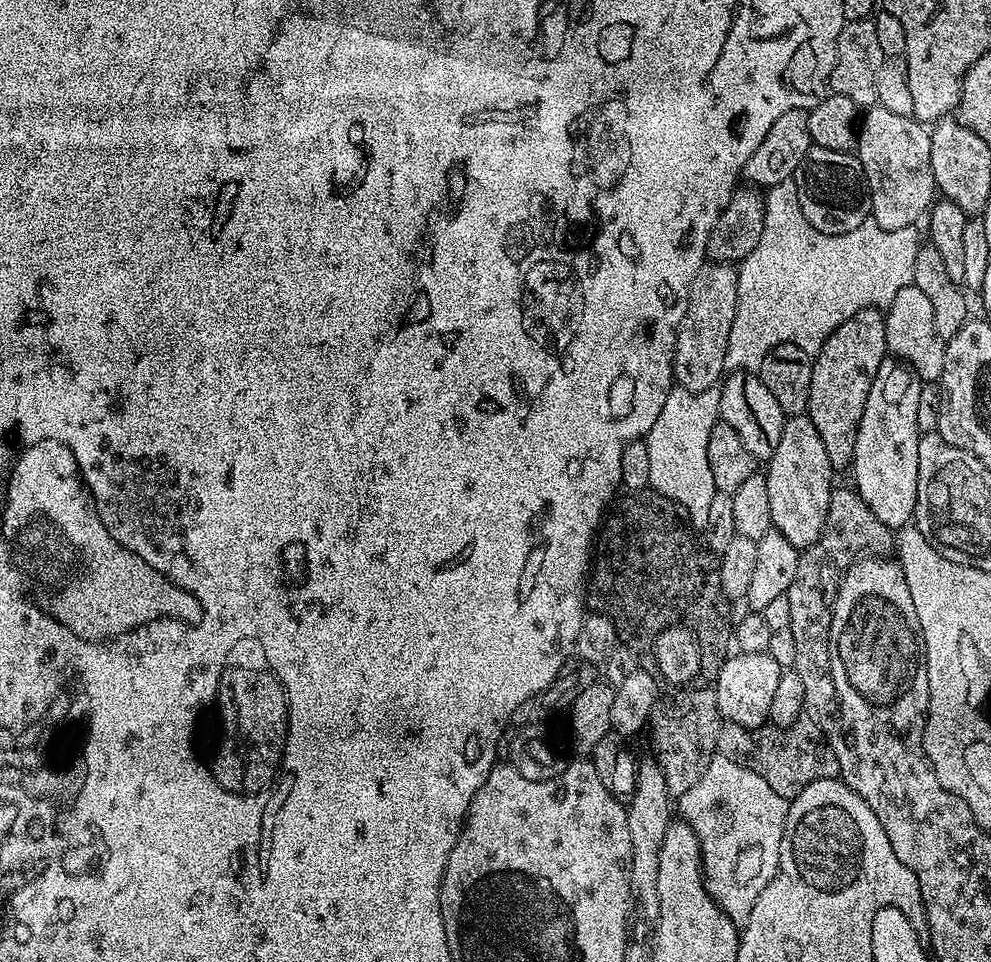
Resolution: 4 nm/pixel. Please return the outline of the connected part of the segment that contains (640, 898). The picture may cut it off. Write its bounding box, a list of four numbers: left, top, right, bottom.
[627,759,674,922]

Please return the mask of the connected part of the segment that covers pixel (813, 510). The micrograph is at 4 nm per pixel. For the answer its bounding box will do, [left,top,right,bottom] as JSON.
[766,414,834,548]

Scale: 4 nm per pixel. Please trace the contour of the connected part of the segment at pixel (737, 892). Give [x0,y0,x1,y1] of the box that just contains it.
[678,754,789,926]

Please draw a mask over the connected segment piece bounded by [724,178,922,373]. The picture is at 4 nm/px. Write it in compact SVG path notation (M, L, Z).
M792 178L778 182L774 187L767 189L764 197L764 209L766 210L766 218L762 226L762 238L758 238L758 246L754 246L754 250L750 250L747 258L739 261L738 264L740 274L738 278L738 302L736 303L736 313L734 314L734 326L730 326L730 346L726 346L725 369L759 373L760 363L764 355L779 344L802 346L802 350L806 350L808 356L815 357L816 353L822 350L826 338L830 338L830 334L834 334L834 330L838 330L838 326L842 326L842 322L846 322L857 310L866 310L867 308L887 309L898 290L912 284L914 257L918 254L922 243L922 232L921 229L919 232L919 227L913 226L887 232L874 222L866 222L862 226L858 226L858 230L850 230L846 234L838 234L837 236L834 234L822 234L822 230L814 230L814 226L810 226L810 222L806 222L798 202L796 181Z

